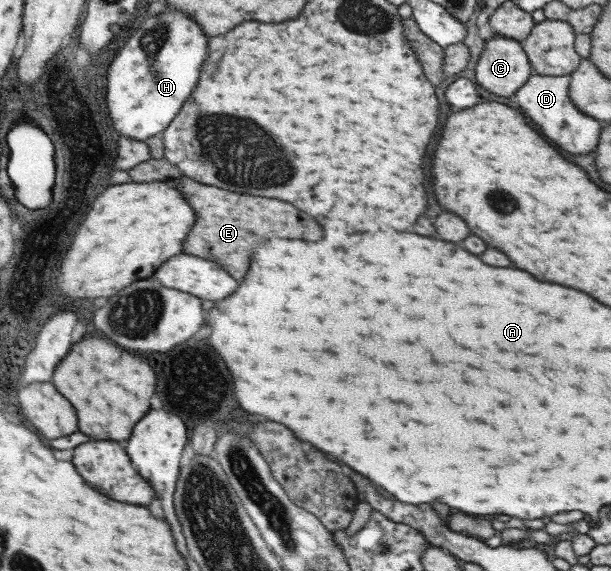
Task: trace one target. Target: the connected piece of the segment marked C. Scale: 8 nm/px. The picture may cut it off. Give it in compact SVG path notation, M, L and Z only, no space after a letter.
M492 35L483 44L474 72L476 84L508 98L526 82L532 70L519 41Z

